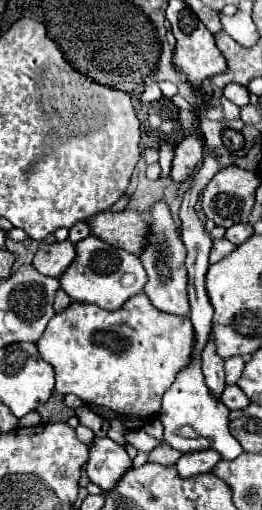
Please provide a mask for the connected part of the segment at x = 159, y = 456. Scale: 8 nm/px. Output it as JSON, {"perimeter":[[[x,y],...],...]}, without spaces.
{"perimeter":[[[161,444],[161,448],[157,448],[149,454],[149,462],[157,462],[163,466],[173,466],[179,458],[181,458],[181,454],[173,452],[173,448],[169,448],[169,444]]]}

